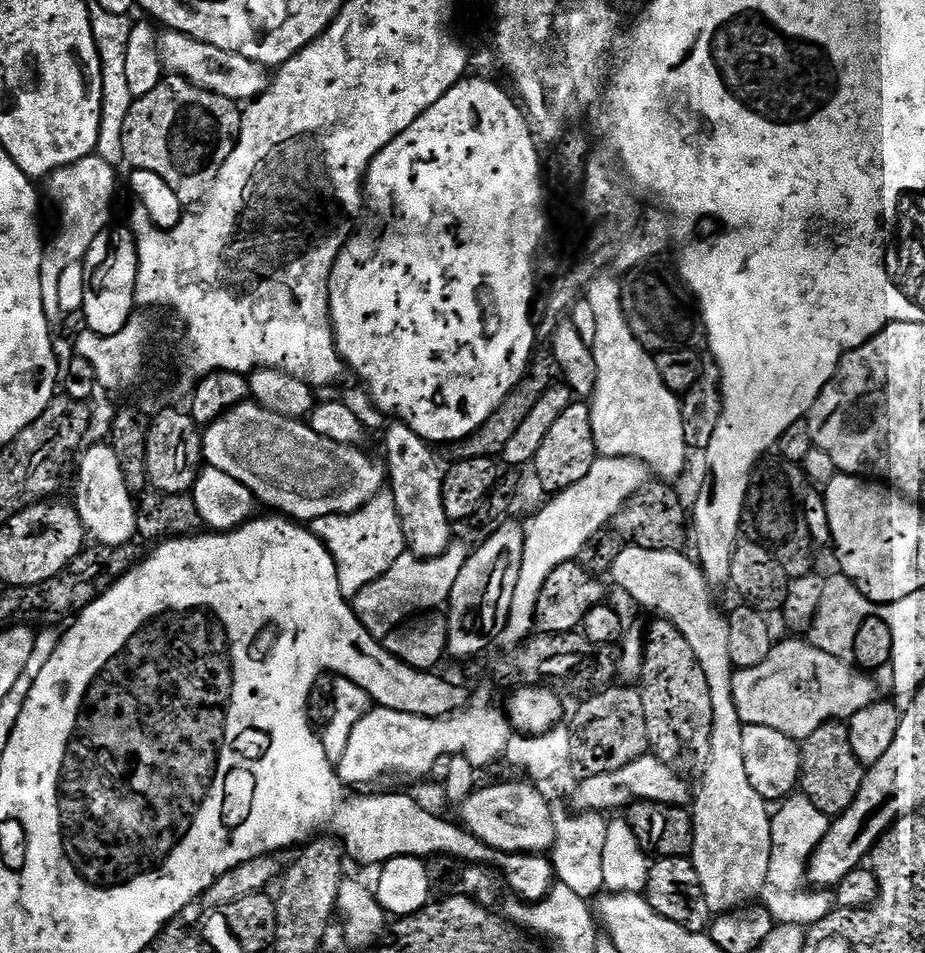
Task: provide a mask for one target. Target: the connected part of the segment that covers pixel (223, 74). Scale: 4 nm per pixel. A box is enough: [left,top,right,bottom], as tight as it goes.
[160,30,270,102]

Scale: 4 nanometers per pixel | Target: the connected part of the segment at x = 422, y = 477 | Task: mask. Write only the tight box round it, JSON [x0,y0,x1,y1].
[384,422,454,560]

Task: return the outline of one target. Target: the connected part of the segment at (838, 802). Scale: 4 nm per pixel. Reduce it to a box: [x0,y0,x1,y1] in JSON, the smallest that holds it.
[799,723,865,818]

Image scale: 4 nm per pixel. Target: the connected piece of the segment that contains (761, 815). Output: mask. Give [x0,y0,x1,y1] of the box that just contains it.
[610,546,773,914]

